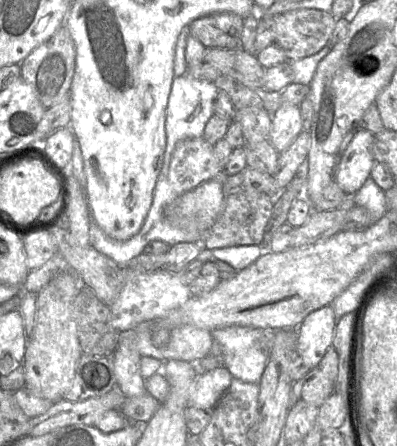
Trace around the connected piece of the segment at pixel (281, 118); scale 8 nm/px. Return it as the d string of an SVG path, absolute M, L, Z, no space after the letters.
M283 103L272 114L272 126L269 141L281 154L303 131L301 111L299 105Z

